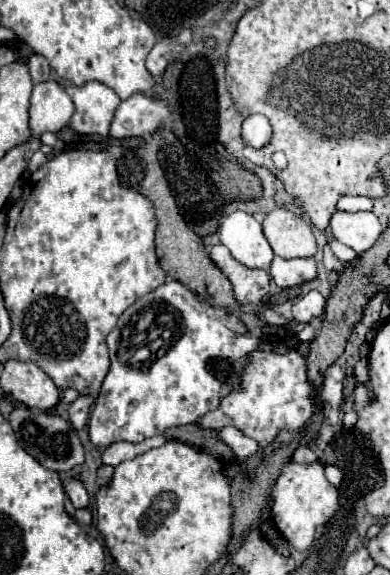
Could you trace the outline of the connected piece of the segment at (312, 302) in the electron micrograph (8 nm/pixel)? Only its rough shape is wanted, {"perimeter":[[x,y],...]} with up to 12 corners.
{"perimeter":[[309,291],[293,303],[293,319],[309,323],[325,309],[323,295]]}

